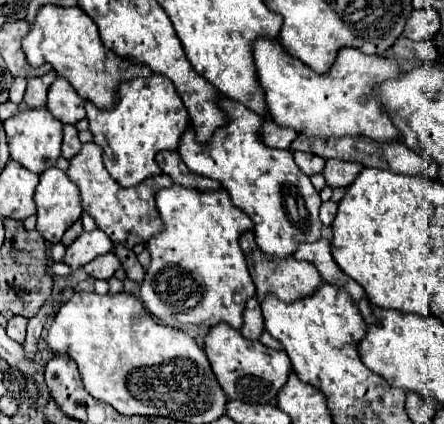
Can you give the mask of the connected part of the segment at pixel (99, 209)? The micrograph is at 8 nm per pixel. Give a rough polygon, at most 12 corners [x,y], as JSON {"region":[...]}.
{"region":[[82,144],[66,174],[114,244],[162,230],[154,196],[166,174],[120,188],[102,148]]}

